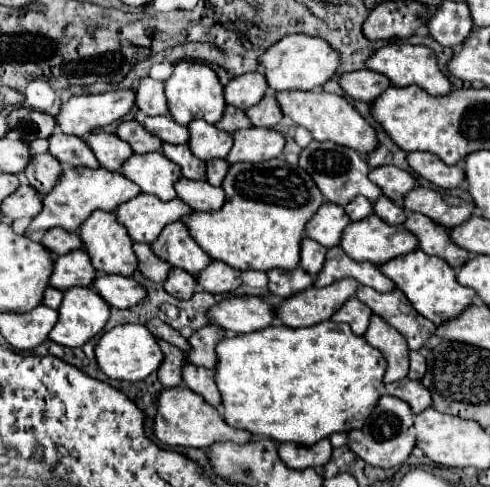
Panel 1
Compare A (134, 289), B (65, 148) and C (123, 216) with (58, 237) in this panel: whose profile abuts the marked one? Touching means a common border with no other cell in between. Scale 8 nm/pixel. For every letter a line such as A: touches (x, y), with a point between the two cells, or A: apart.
A: apart
B: apart
C: apart

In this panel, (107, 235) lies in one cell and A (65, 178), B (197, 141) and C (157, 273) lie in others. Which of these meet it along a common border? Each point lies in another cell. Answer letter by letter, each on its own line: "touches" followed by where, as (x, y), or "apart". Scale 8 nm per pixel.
A: touches (91, 213)
B: apart
C: touches (134, 255)

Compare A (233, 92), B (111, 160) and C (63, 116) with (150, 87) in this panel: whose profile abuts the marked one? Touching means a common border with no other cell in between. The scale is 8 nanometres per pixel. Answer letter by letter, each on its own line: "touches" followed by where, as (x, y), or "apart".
A: apart
B: apart
C: touches (134, 96)

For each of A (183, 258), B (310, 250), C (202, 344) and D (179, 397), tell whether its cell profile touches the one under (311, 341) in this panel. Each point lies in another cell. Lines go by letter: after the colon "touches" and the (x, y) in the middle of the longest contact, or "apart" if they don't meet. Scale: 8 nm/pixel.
A: apart
B: apart
C: touches (215, 351)
D: touches (241, 430)

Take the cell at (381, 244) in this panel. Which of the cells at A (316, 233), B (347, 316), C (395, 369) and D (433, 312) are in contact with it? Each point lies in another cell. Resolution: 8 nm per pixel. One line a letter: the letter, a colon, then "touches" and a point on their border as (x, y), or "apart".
A: touches (341, 233)
B: apart
C: apart
D: touches (396, 256)

